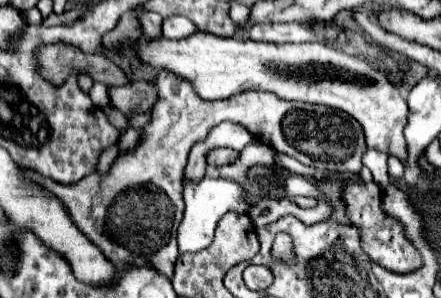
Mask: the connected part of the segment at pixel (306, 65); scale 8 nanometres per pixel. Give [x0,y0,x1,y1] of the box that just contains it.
[134,33,408,161]

